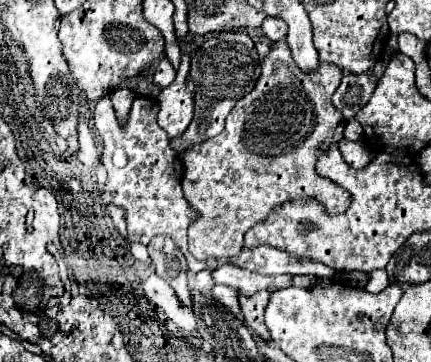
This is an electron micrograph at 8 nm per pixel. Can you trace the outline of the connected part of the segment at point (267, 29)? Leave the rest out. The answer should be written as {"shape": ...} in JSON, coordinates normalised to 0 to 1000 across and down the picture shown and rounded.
{"shape":[[[619,47],[606,69],[606,86],[629,108],[629,113],[652,113],[666,97],[666,69],[661,58],[643,52],[643,47]]]}

